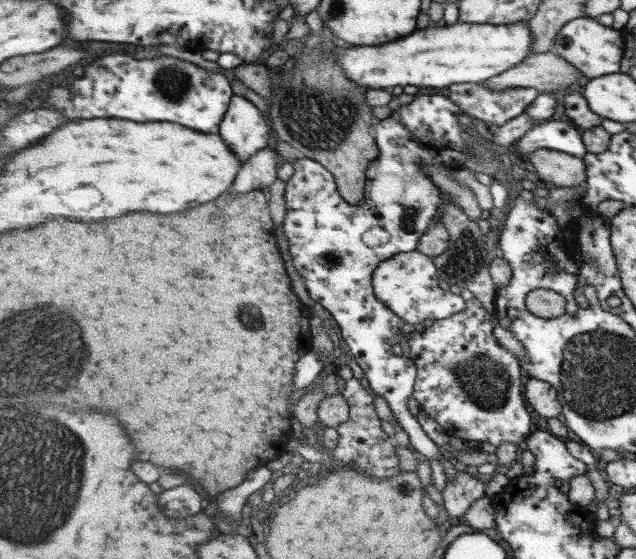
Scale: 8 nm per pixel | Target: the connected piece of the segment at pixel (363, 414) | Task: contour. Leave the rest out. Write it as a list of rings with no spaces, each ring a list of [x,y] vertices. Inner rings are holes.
[[[353,377],[345,384],[342,393],[350,403],[351,419],[340,425],[341,440],[338,447],[332,452],[322,452],[316,446],[308,446],[305,442],[291,442],[289,452],[299,453],[306,461],[320,463],[324,473],[338,470],[356,469],[366,472],[376,478],[391,479],[402,474],[402,460],[398,454],[396,440],[388,436],[382,426],[380,414],[374,406],[376,393],[372,391],[367,380]]]

